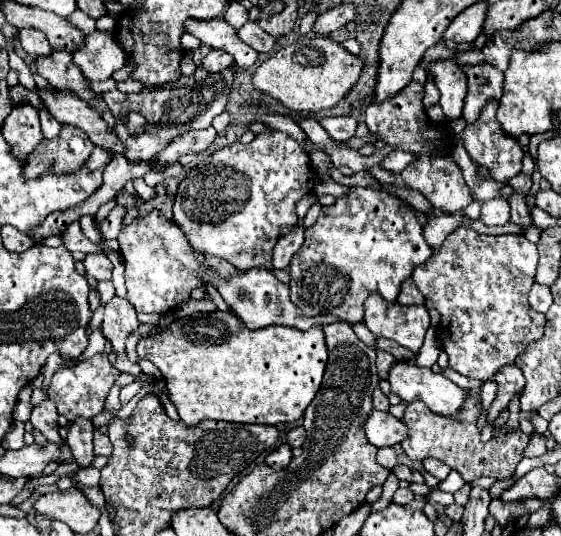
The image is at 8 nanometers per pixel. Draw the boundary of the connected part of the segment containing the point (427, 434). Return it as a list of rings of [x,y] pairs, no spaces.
[[[470,392],[476,394],[476,410],[466,410],[464,418],[460,418],[460,422],[452,422],[452,418],[440,418],[438,414],[432,414],[422,402],[410,402],[406,412],[404,412],[404,422],[410,430],[408,440],[402,442],[404,452],[408,454],[410,460],[426,460],[426,458],[436,458],[442,460],[444,464],[448,464],[450,468],[458,470],[460,476],[464,478],[464,482],[472,482],[476,478],[482,476],[492,476],[492,478],[510,478],[518,466],[518,462],[522,460],[522,452],[528,446],[530,436],[526,436],[524,432],[510,432],[510,430],[500,430],[498,440],[490,440],[488,444],[482,444],[478,438],[478,428],[476,428],[476,420],[480,414],[480,394],[478,392]]]

